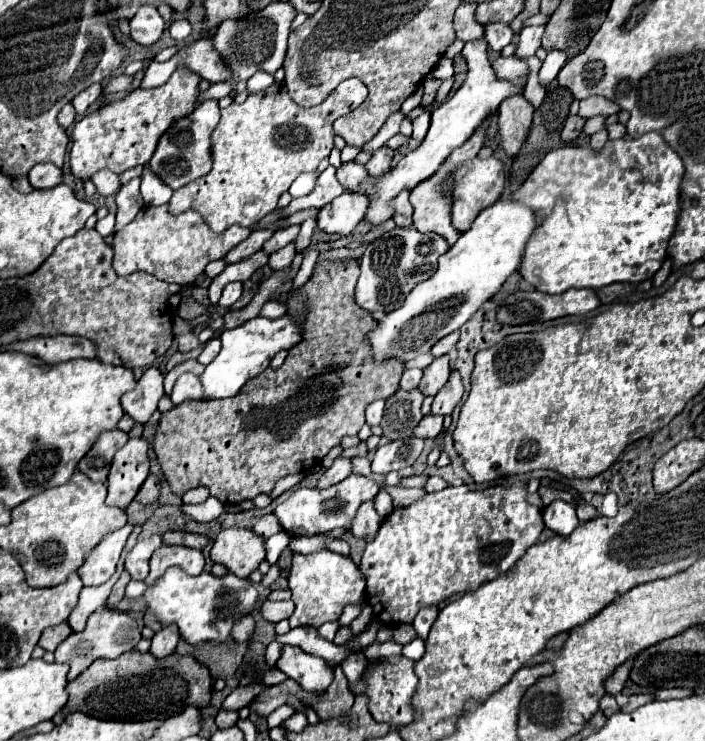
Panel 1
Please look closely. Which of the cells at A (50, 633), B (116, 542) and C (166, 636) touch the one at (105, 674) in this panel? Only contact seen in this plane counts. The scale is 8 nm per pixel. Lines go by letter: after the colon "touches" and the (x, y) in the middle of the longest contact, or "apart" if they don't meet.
A: apart
B: apart
C: touches (161, 657)

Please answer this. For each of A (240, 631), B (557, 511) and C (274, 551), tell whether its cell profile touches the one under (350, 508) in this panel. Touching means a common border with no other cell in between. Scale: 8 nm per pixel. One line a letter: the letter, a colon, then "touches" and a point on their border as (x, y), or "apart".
A: apart
B: apart
C: touches (286, 532)

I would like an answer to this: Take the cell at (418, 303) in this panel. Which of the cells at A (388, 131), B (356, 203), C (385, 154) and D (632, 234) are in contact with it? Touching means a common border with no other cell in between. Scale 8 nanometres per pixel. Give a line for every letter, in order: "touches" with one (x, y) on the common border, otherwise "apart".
A: apart
B: apart
C: apart
D: touches (533, 230)

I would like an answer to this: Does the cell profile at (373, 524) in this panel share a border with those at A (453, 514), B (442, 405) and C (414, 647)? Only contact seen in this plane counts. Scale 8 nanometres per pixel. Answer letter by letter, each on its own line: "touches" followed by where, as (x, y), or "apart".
A: touches (379, 526)
B: apart
C: apart

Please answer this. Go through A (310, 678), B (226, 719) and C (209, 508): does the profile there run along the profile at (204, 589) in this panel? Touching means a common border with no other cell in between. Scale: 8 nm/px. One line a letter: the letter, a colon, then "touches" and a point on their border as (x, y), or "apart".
A: apart
B: apart
C: apart

